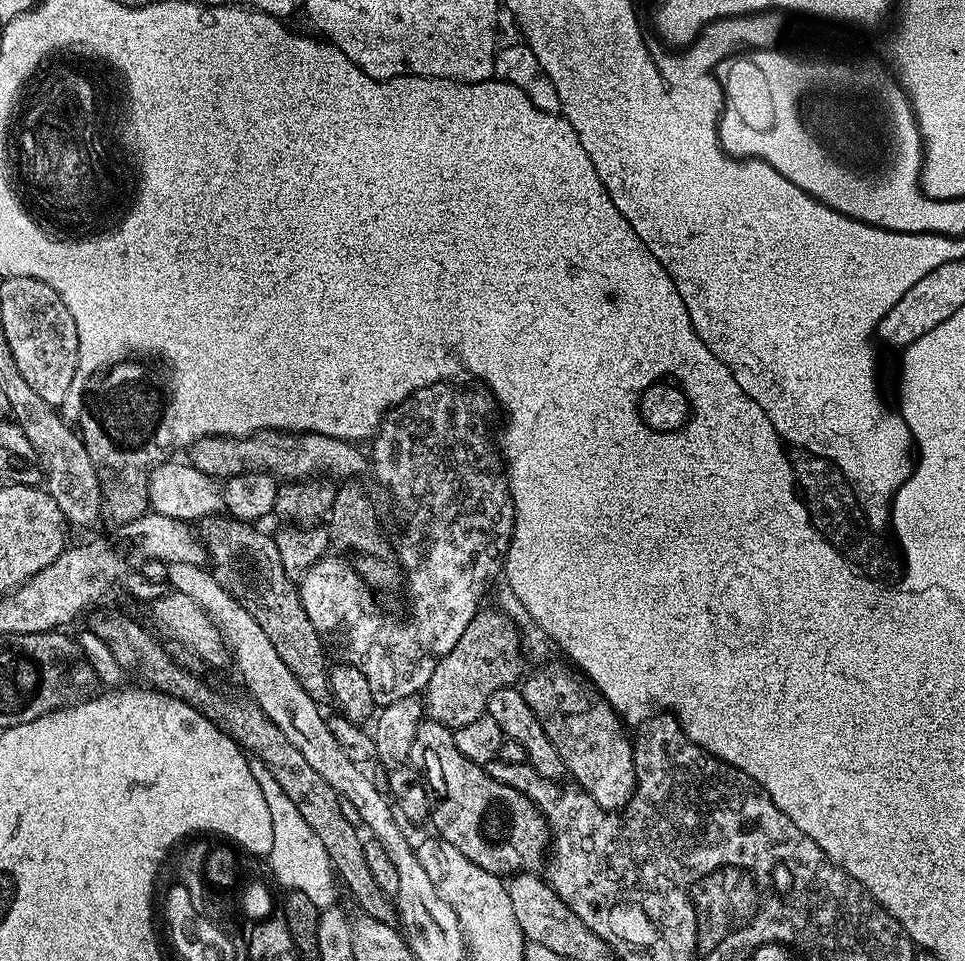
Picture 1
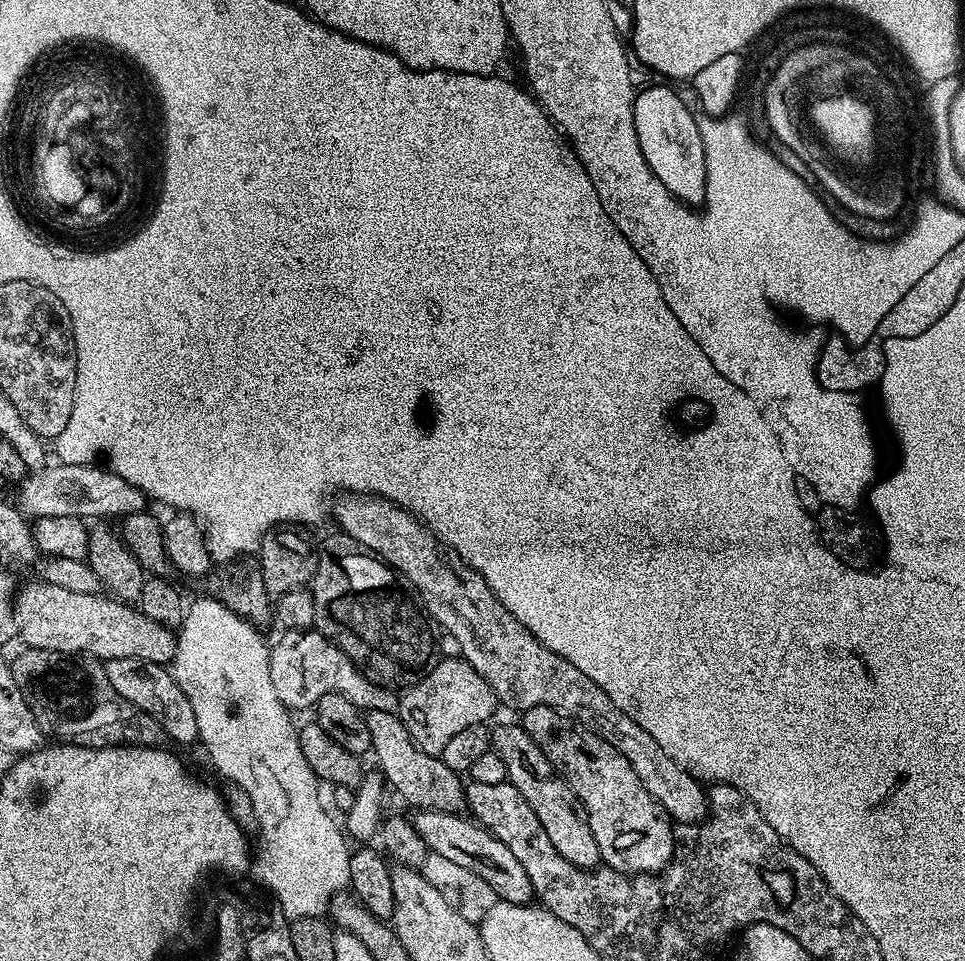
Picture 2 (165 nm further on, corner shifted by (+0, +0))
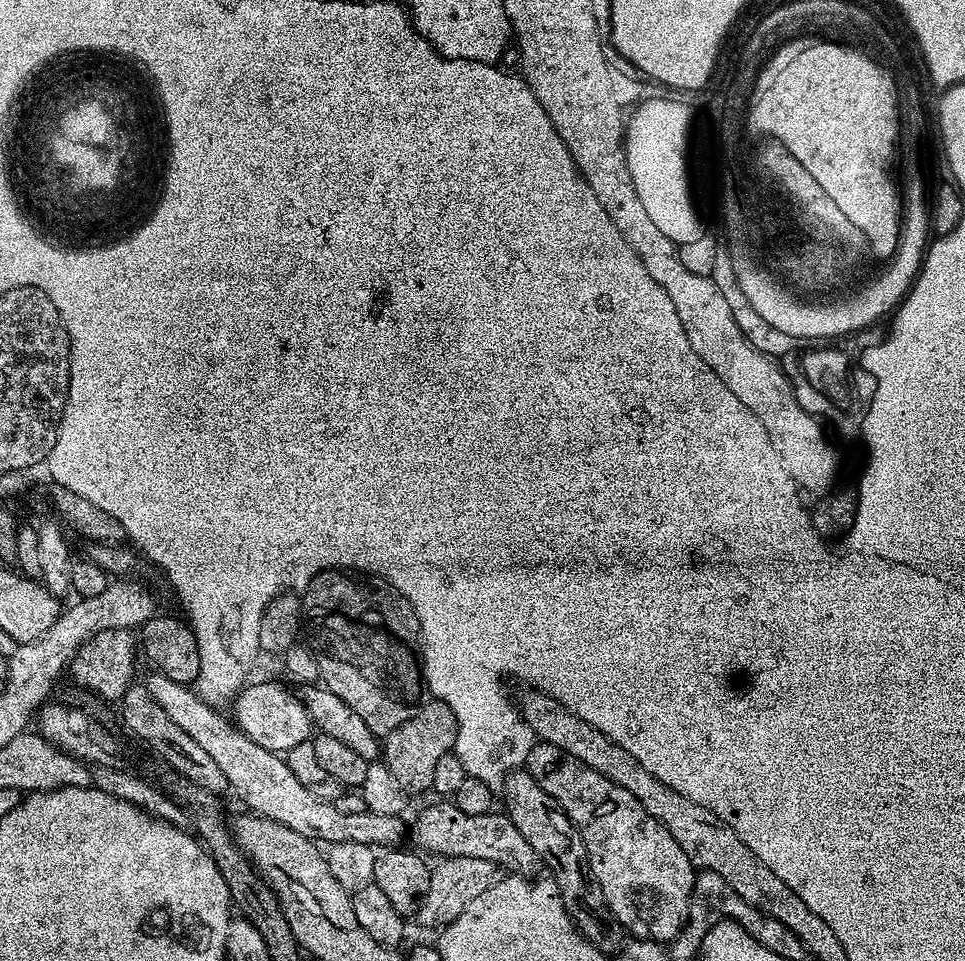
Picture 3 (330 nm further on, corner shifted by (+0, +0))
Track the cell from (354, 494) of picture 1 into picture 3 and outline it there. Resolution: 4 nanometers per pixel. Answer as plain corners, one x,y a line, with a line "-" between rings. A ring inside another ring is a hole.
348,570
318,573
313,578
312,585
303,593
302,604
302,632
306,637
307,647
311,648
312,653
316,655
323,687
328,688
334,694
338,694
338,698
342,698
342,702
346,702
346,706
350,706
350,710
354,710
354,714
360,715
362,722
366,722
366,726
370,726
370,730
377,738
388,736
394,730
398,730
398,726
402,726
402,722
414,718
414,714
421,708
422,701
425,699
426,685
424,683
424,669
420,651
420,627
412,607
403,598
396,595
395,591
389,588
383,579
367,574
353,574

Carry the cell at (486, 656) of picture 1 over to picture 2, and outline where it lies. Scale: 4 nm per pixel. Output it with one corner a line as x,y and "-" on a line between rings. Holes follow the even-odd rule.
440,658
433,664
425,676
407,689
405,696
398,700
398,715
406,726
412,740
428,756
440,756
454,734
467,730
469,726
478,726
498,709
494,690
462,658

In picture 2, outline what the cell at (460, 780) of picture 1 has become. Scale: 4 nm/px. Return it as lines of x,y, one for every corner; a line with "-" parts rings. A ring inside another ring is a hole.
373,708
367,713
366,719
372,739
372,752
380,762
380,770
391,791
393,788
406,803
413,804
413,809
416,810
459,813
465,807
465,785
460,784
461,777
450,771
440,756
424,753
412,740
395,711
383,712

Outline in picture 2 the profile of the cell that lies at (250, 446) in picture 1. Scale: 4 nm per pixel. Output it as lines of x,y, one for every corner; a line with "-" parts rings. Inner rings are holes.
344,498
337,508
335,505
334,516
335,512
337,522
344,527
341,529
353,536
361,548
379,556
385,564
401,572
411,582
425,612
439,627
441,624
445,628
443,631
447,635
455,638
462,659
474,666
476,673
492,687
497,701
503,707
505,704
508,708
517,708
517,713
523,714
534,706
550,706
557,712
563,712
580,726
584,725
582,716
596,720
594,714
598,714
598,700
607,698
606,690
586,678
586,674
582,674
578,666
538,642
538,638
534,638
534,634
530,634
530,630
526,630
526,626
522,626
522,622
515,620
506,606
500,604
499,598
492,593
486,581
471,570
465,571
461,561
445,545
439,543
412,513
383,498

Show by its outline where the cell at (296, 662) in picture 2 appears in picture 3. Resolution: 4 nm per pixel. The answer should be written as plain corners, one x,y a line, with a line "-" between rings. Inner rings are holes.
251,684
241,688
235,697
235,727
254,742
258,742
262,750
270,750
277,754
287,754
294,746
310,739
314,725
303,699
297,693
295,696
290,689
283,688
280,684

